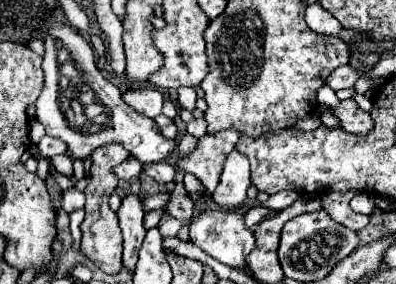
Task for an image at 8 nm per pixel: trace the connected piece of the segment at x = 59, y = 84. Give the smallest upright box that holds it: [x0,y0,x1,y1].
[35,25,175,165]

